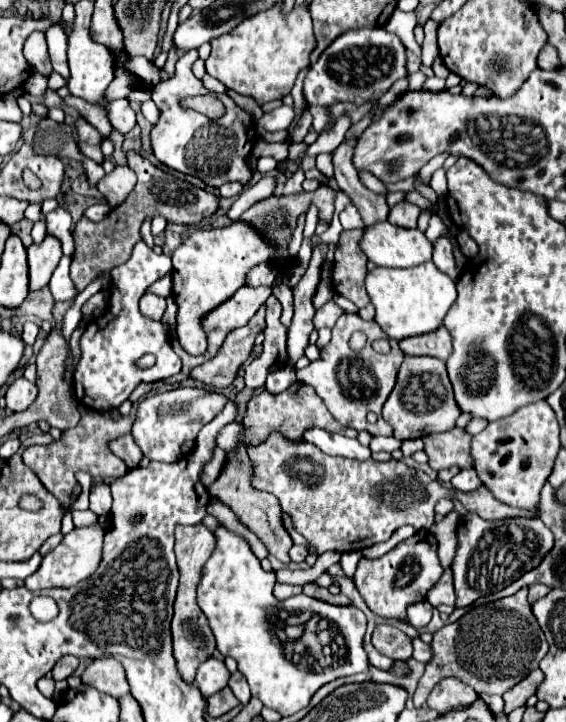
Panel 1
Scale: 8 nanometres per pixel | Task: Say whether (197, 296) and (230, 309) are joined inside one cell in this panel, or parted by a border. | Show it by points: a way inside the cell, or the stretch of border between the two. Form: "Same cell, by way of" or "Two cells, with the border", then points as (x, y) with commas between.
Two cells, with the border (202, 328), (201, 318), (204, 315), (208, 315), (210, 311), (213, 311), (213, 308), (220, 306), (221, 302), (228, 300), (244, 285)

